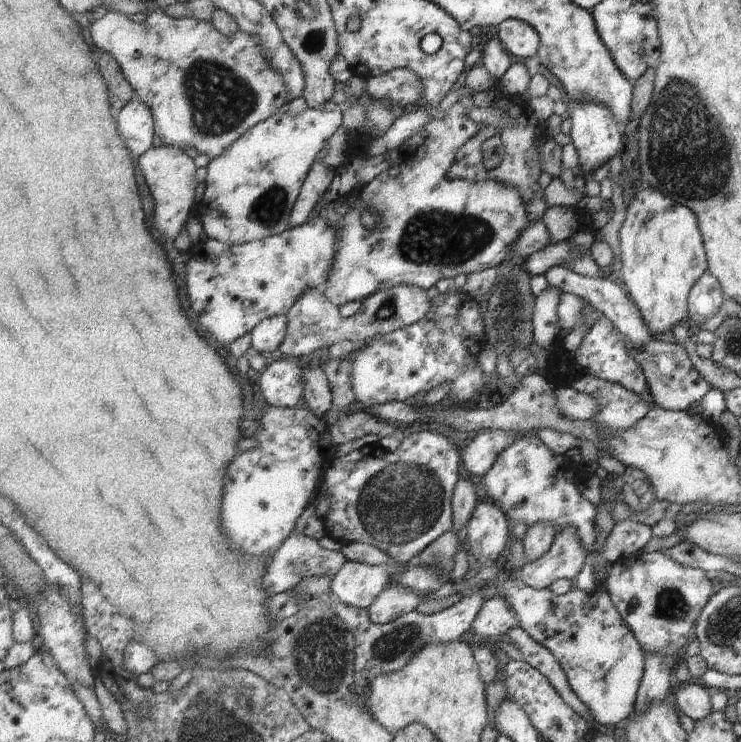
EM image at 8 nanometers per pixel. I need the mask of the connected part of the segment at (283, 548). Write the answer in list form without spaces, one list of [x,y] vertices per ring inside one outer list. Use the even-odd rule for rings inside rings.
[[[293,531],[274,554],[271,566],[268,566],[268,573],[264,576],[264,587],[269,594],[274,595],[291,591],[309,577],[333,578],[347,561],[349,560],[342,550],[327,550],[316,539]]]

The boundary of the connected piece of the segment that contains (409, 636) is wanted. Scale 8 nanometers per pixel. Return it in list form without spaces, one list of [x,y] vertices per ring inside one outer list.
[[[474,588],[465,593],[465,597],[458,603],[441,612],[426,615],[417,610],[384,625],[373,622],[368,609],[348,605],[334,595],[332,595],[332,608],[338,618],[343,620],[354,634],[356,672],[360,682],[364,682],[370,688],[370,684],[376,676],[404,669],[404,666],[407,666],[408,662],[427,645],[448,644],[448,642],[459,640],[469,628],[472,628],[477,615],[489,598],[490,596],[484,589]]]

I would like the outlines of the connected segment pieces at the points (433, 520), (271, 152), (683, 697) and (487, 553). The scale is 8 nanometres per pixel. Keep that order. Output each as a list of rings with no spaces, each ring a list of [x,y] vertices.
[[[422,430],[401,439],[401,445],[394,451],[388,451],[376,443],[352,450],[342,457],[336,456],[325,475],[330,499],[329,510],[323,521],[325,534],[343,546],[351,543],[373,545],[407,564],[454,528],[452,496],[460,481],[459,464],[462,463],[458,449],[447,436]]]
[[[307,108],[298,115],[277,113],[265,122],[249,129],[243,137],[237,139],[221,156],[214,158],[207,165],[206,191],[213,192],[213,200],[209,200],[207,212],[201,219],[206,238],[217,239],[228,245],[242,245],[261,241],[264,238],[284,233],[290,228],[292,212],[304,188],[305,179],[318,160],[321,150],[332,140],[337,128],[344,124],[342,108],[333,111],[320,111]]]
[[[691,681],[679,685],[673,693],[675,704],[679,710],[694,721],[705,718],[711,712],[711,705],[708,697],[709,690],[705,689],[702,681]]]
[[[479,501],[468,522],[469,549],[484,565],[499,563],[512,541],[506,512],[493,502]]]

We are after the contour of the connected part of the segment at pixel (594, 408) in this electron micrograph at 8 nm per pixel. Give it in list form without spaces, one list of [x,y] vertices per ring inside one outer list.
[[[568,384],[556,389],[558,408],[570,421],[586,421],[600,412],[600,404],[589,393],[572,389]]]

